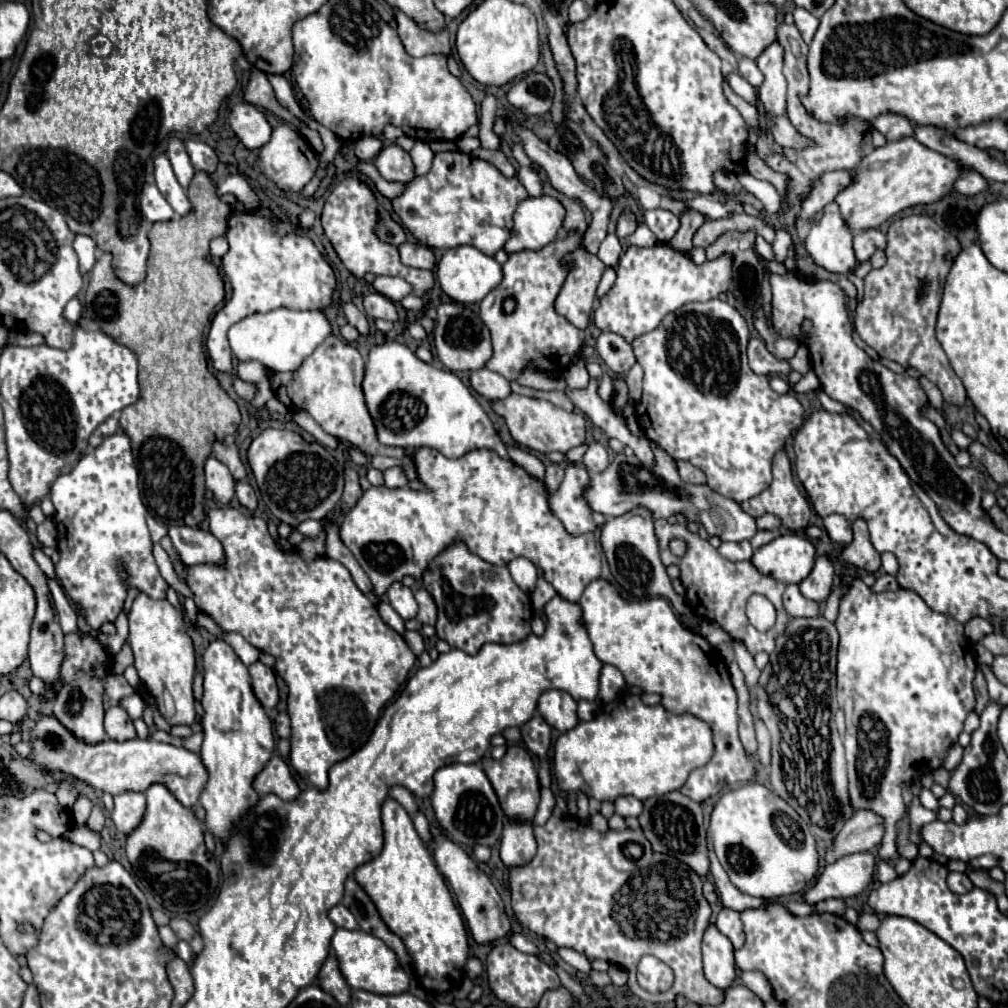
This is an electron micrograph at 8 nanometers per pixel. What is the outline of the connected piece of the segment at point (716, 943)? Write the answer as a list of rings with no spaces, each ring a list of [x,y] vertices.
[[[713,924],[703,936],[703,972],[705,978],[721,990],[727,990],[735,980],[733,946]]]

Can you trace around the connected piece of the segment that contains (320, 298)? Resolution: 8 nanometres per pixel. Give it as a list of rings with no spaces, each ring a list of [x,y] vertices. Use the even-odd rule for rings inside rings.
[[[265,206],[247,212],[231,210],[227,218],[225,238],[229,242],[229,250],[223,256],[223,272],[233,288],[233,294],[215,314],[207,336],[207,354],[211,358],[211,366],[217,372],[231,370],[233,354],[227,342],[227,330],[235,322],[275,308],[323,312],[333,304],[333,290],[337,284],[333,268],[321,256],[311,238],[295,232],[279,236],[271,224],[272,218],[275,218],[273,210]]]

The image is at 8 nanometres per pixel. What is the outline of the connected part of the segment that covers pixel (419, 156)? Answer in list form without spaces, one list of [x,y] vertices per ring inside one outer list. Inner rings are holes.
[[[421,140],[415,142],[415,146],[411,150],[411,158],[413,158],[413,164],[415,164],[415,176],[423,176],[423,174],[429,172],[433,152],[425,142],[421,142]]]

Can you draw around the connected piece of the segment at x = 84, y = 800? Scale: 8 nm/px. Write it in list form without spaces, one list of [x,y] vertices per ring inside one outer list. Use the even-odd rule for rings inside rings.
[[[79,796],[77,798],[77,802],[71,808],[71,814],[73,814],[73,820],[75,820],[77,826],[83,826],[87,822],[91,808],[93,808],[93,802],[87,796]]]

